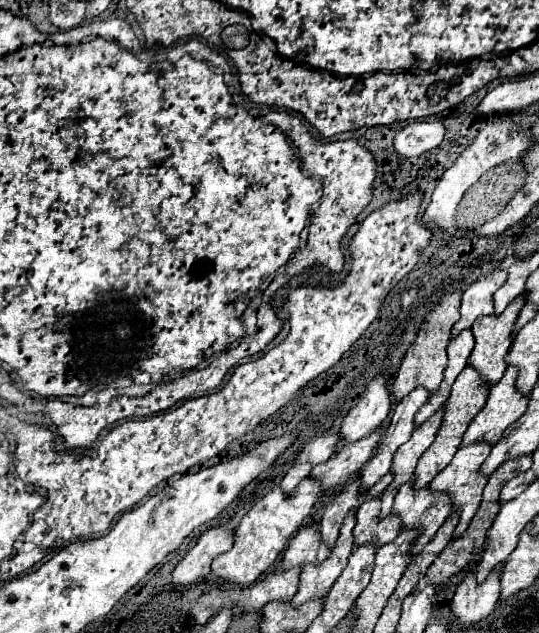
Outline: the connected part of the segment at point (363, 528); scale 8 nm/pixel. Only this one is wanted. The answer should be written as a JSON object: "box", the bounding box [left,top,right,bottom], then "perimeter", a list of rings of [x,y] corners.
{"box":[354,498,402,546],"perimeter":[[[372,498],[366,500],[360,508],[358,508],[358,524],[354,528],[354,542],[356,546],[362,546],[366,542],[376,542],[376,546],[384,546],[388,542],[392,542],[402,524],[400,518],[396,514],[388,514],[386,518],[380,518],[380,498]]]}

